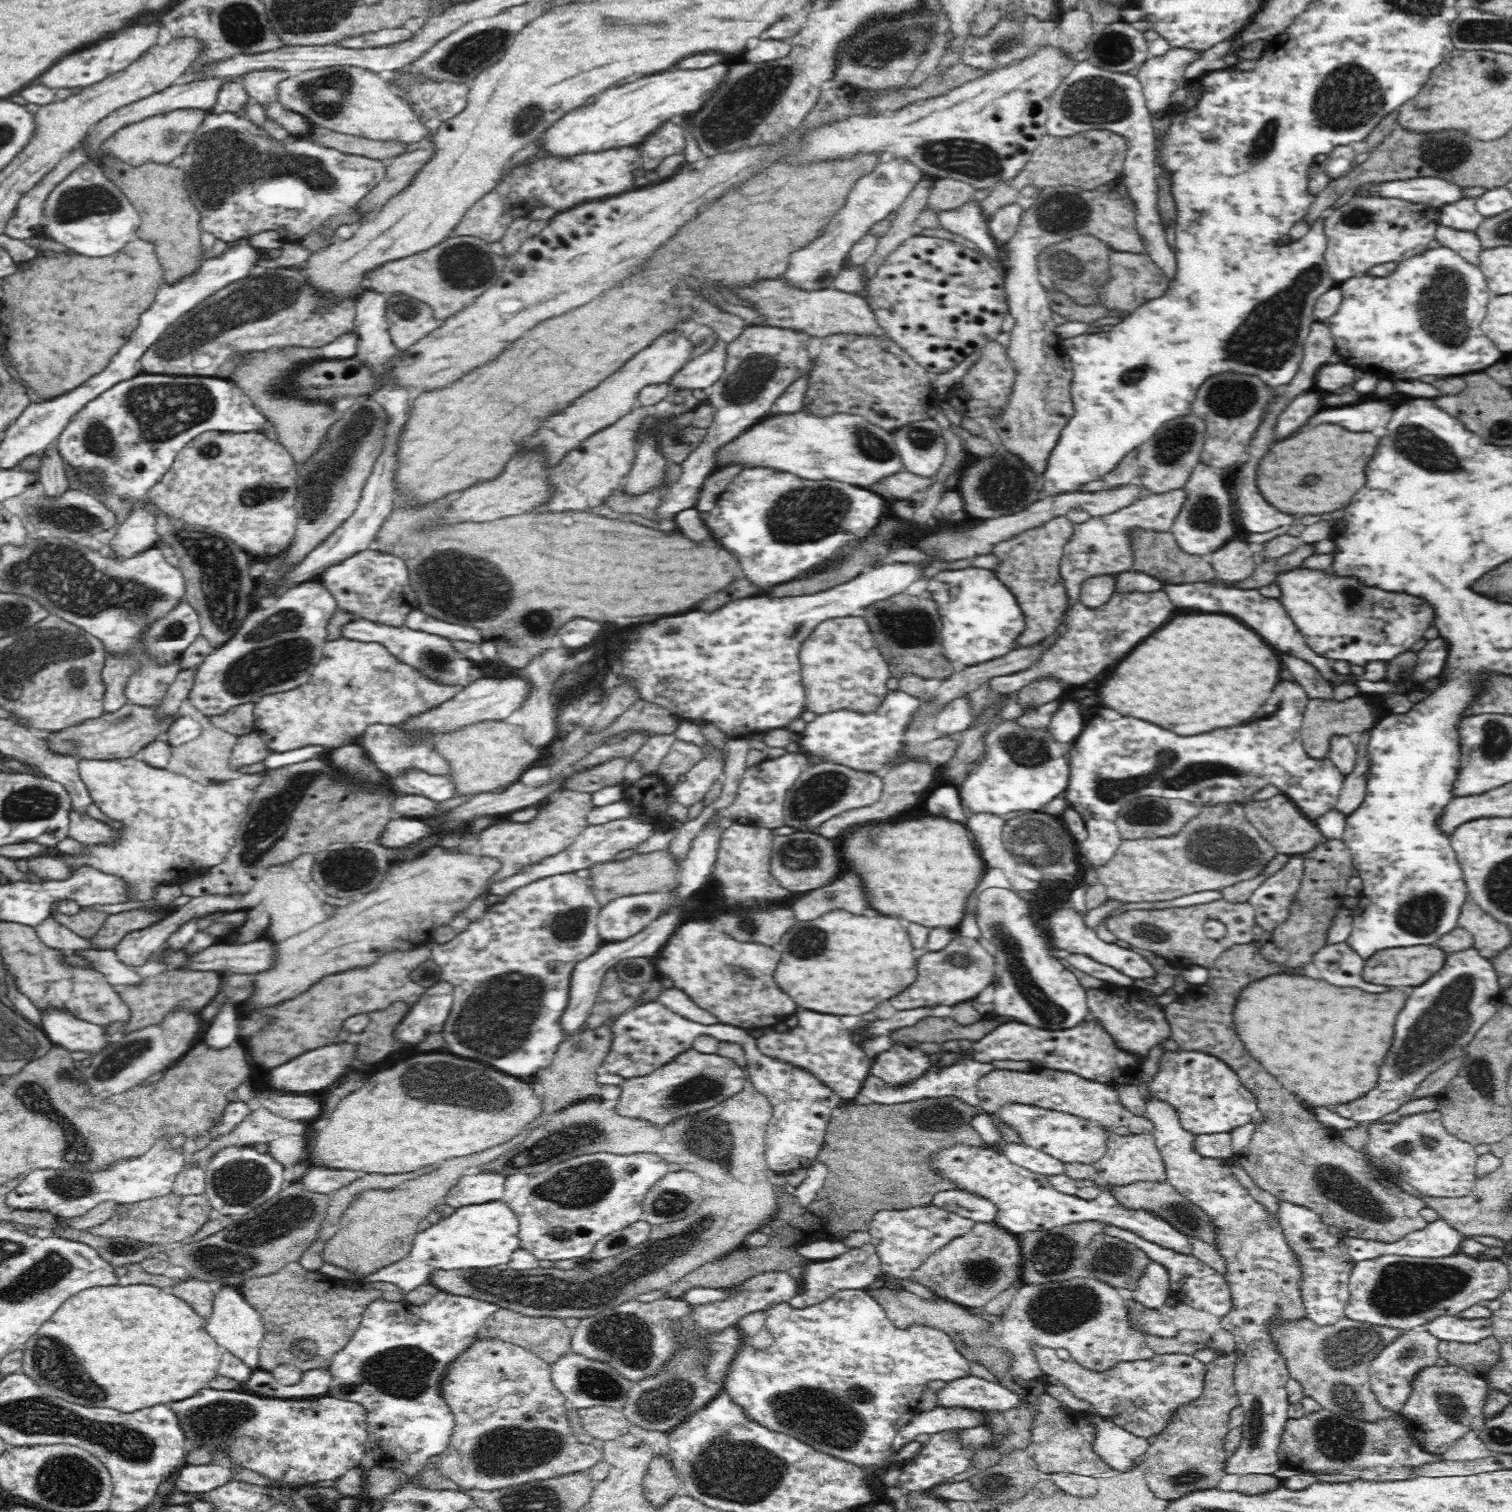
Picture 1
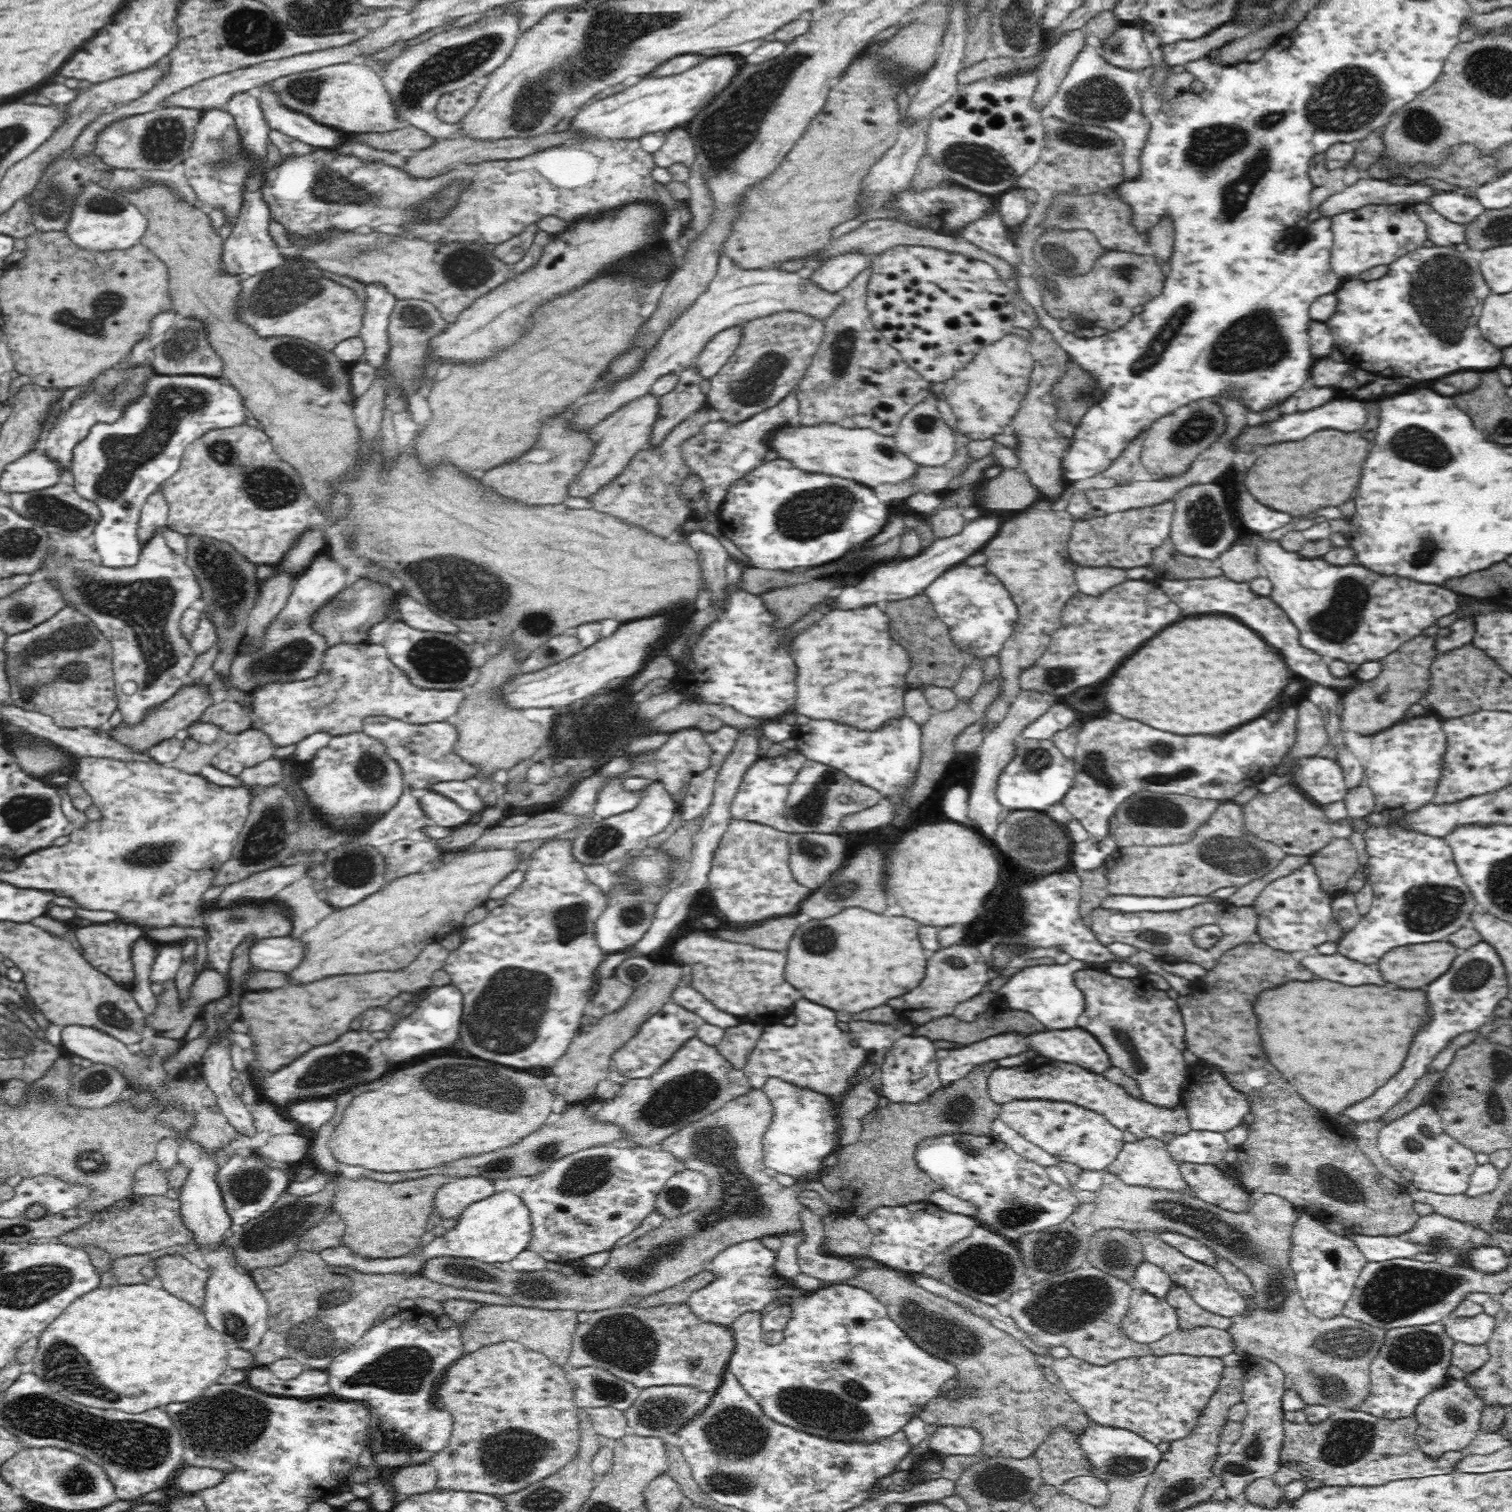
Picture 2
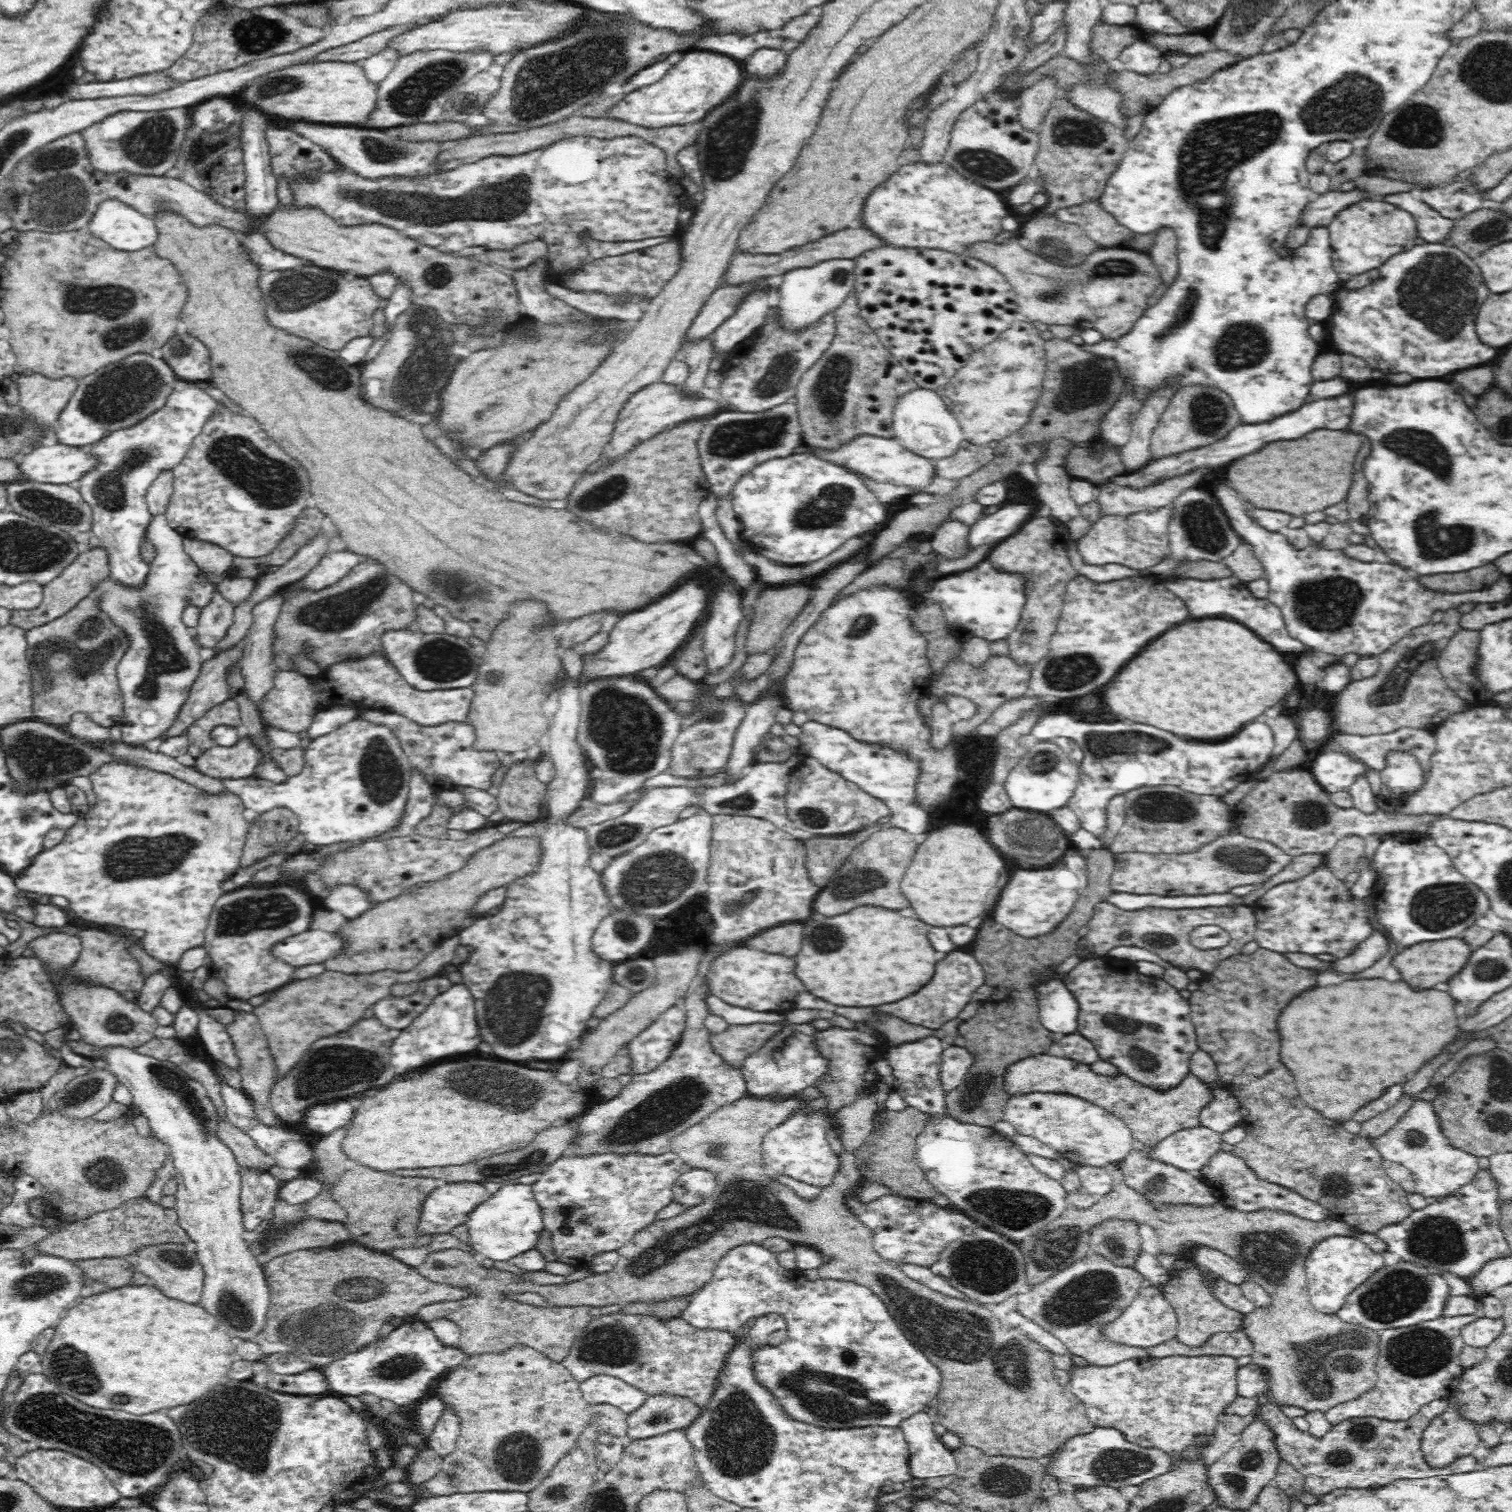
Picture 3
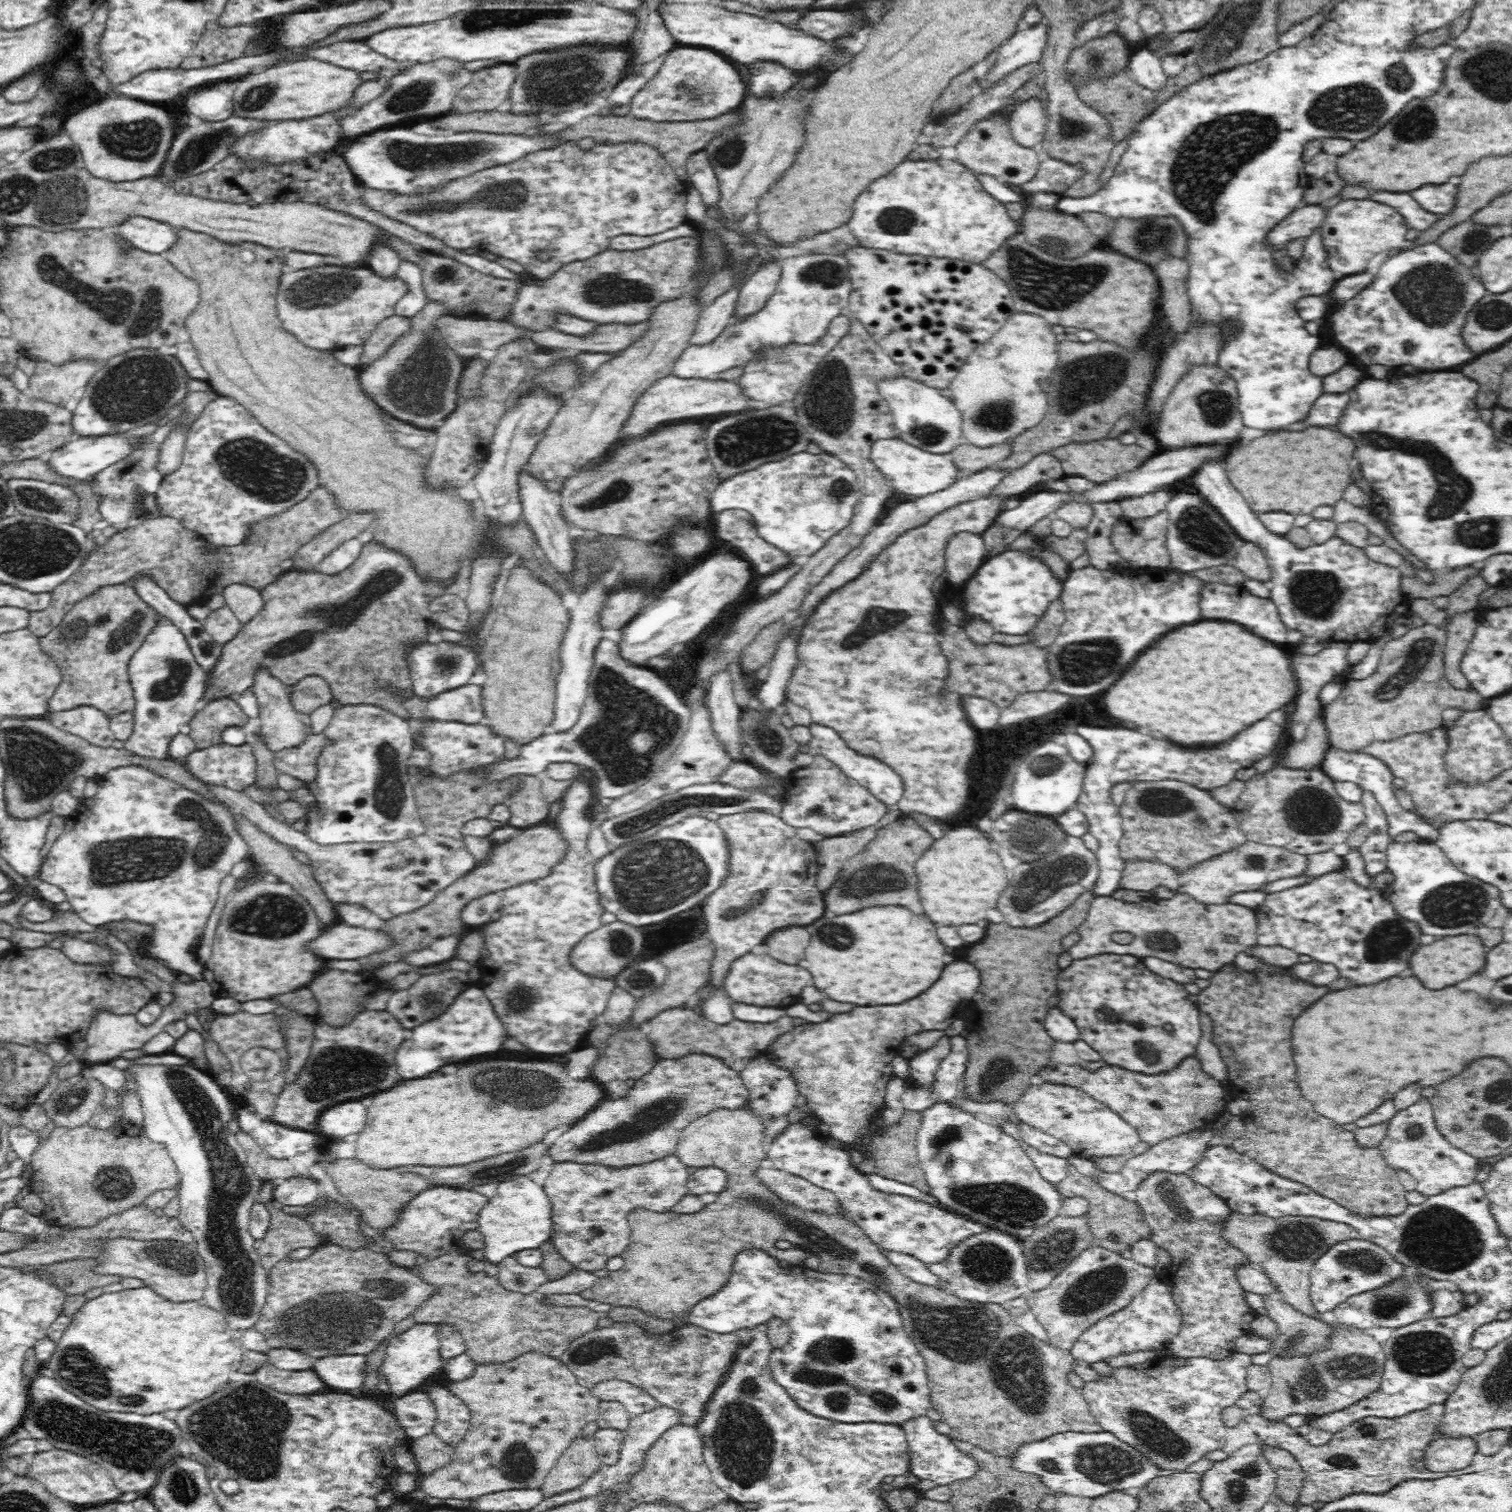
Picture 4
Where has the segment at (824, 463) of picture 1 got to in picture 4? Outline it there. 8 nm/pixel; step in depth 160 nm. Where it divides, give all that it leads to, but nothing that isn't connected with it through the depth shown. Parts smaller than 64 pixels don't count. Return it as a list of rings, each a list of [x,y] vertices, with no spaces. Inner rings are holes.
[[[899,436],[891,439],[874,440],[874,444],[870,446],[868,458],[870,458],[871,464],[884,474],[884,478],[894,482],[894,486],[900,494],[908,494],[908,496],[916,496],[916,498],[944,490],[953,483],[952,480],[956,478],[958,473],[951,461],[951,453],[936,455],[924,452],[908,444]]]

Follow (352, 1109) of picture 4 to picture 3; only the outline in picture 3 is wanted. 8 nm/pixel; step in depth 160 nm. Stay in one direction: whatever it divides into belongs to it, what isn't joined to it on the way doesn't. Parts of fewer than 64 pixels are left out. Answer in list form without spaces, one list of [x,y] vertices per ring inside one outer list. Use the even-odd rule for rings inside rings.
[[[332,1102],[332,1104],[316,1104],[303,1112],[302,1124],[308,1130],[316,1130],[327,1135],[338,1127],[348,1124],[352,1110],[348,1102]]]

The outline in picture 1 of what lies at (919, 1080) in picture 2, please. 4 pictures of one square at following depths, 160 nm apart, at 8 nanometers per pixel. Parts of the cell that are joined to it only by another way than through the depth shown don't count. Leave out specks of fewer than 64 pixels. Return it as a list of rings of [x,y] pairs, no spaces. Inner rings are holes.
[[[894,1044],[890,1050],[873,1059],[870,1075],[877,1076],[890,1085],[899,1085],[928,1072],[932,1066],[930,1056],[919,1048]]]

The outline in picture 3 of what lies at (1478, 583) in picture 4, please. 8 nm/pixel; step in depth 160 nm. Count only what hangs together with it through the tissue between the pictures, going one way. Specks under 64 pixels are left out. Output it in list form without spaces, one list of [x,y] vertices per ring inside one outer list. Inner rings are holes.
[[[1456,606],[1444,612],[1441,622],[1431,622],[1410,630],[1405,638],[1378,656],[1379,671],[1374,678],[1352,682],[1344,692],[1336,696],[1334,710],[1328,713],[1332,718],[1328,718],[1328,714],[1320,708],[1306,710],[1298,718],[1296,740],[1280,756],[1275,756],[1272,770],[1282,772],[1284,768],[1300,768],[1309,750],[1320,746],[1321,741],[1335,731],[1352,735],[1373,735],[1386,734],[1406,726],[1428,729],[1433,727],[1431,718],[1439,710],[1450,709],[1451,712],[1459,713],[1468,709],[1469,704],[1454,696],[1455,692],[1448,688],[1437,667],[1439,652],[1446,648],[1450,638],[1458,632],[1458,622],[1462,616],[1464,614]],[[1306,742],[1310,742],[1308,747]]]

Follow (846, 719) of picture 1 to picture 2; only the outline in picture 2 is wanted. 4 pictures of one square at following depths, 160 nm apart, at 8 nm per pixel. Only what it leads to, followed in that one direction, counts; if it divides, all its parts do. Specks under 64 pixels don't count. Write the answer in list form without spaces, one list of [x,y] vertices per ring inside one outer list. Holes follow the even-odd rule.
[[[904,712],[899,717],[888,717],[875,729],[861,729],[835,720],[810,720],[808,726],[794,732],[796,752],[814,762],[838,768],[850,778],[878,789],[882,796],[893,798],[894,803],[899,802],[898,792],[904,792],[902,786],[911,783],[921,753],[921,725],[910,715]]]

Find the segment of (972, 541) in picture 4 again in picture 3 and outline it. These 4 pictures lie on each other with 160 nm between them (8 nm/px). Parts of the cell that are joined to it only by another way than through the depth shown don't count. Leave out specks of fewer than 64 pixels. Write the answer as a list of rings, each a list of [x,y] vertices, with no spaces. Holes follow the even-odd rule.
[[[946,519],[937,525],[936,530],[927,536],[934,552],[940,553],[943,557],[956,560],[966,556],[968,546],[965,544],[969,524],[958,519]]]

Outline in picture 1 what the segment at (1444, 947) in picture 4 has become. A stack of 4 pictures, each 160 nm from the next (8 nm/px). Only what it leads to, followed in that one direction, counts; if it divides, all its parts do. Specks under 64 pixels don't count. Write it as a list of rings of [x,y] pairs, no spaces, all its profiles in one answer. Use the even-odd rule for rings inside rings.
[[[1432,946],[1382,950],[1364,962],[1362,980],[1384,986],[1418,986],[1442,968],[1444,954]]]

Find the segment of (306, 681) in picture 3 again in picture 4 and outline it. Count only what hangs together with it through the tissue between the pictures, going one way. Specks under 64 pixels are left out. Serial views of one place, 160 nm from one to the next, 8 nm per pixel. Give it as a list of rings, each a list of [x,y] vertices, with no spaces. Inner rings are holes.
[[[472,684],[440,692],[427,700],[417,696],[414,691],[384,686],[384,691],[398,699],[399,704],[413,719],[444,722],[461,722],[462,724],[480,723],[483,718],[481,707],[482,688]]]

